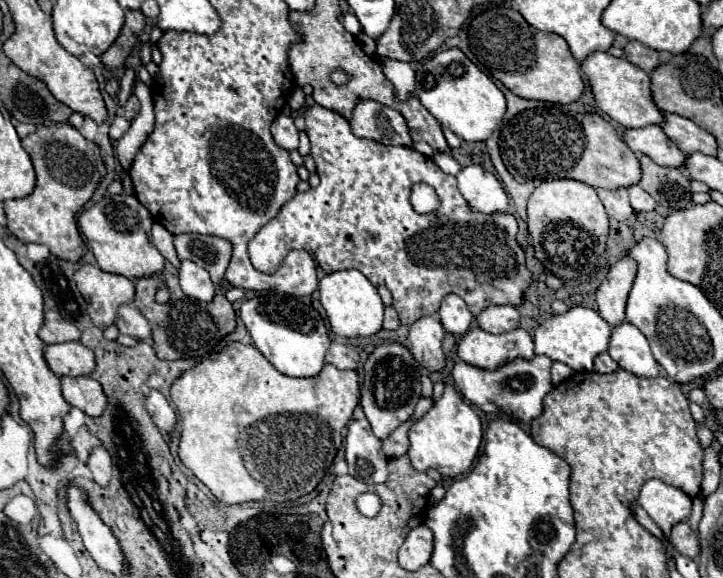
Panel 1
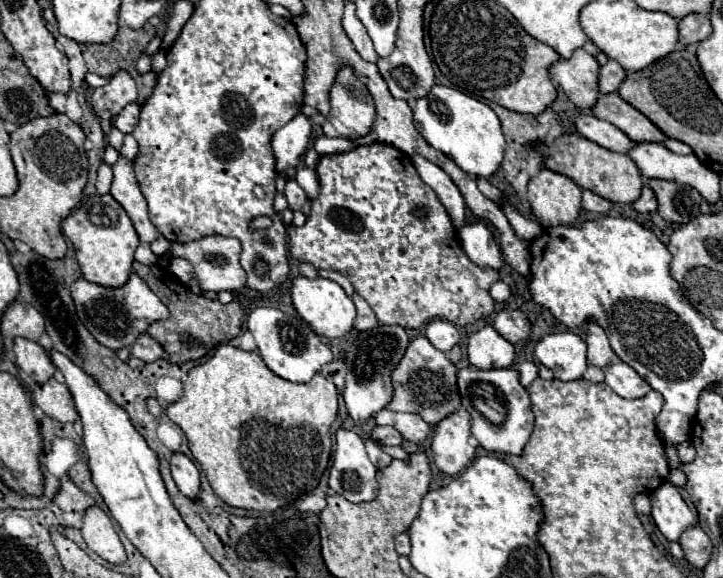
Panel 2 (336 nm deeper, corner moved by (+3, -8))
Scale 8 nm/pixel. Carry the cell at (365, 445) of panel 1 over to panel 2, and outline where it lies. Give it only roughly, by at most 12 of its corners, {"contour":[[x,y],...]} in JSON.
{"contour":[[337,431],[329,487],[351,503],[379,493],[363,439]]}

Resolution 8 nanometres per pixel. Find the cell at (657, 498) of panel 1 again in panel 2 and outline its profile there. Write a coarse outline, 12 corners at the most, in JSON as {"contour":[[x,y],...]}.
{"contour":[[665,481],[649,497],[651,517],[677,541],[697,517],[677,487]]}

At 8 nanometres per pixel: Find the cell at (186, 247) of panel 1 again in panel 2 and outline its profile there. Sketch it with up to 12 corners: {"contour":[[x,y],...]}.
{"contour":[[223,235],[171,243],[203,291],[239,291],[241,243]]}

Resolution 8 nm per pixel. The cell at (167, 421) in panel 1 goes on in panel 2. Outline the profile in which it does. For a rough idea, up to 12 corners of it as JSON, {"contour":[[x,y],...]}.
{"contour":[[173,453],[171,475],[183,495],[197,499],[199,471],[185,453]]}

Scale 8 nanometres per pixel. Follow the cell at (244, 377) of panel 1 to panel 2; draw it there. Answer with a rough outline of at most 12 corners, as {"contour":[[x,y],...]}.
{"contour":[[223,343],[167,417],[227,505],[319,485],[337,387]]}

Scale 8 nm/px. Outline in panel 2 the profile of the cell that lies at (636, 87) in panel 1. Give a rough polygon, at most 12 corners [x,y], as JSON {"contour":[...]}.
{"contour":[[577,49],[551,79],[577,105],[597,105],[599,63]]}

